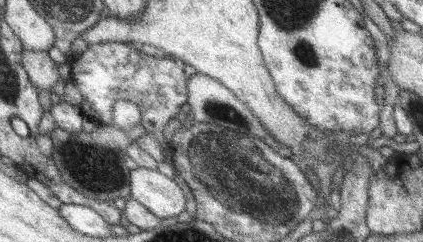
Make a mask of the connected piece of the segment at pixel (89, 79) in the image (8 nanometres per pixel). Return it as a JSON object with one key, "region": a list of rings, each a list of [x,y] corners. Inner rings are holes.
{"region":[[[102,43],[92,44],[78,56],[73,56],[70,61],[70,79],[68,82],[74,84],[81,97],[81,114],[97,125],[108,125],[112,117],[112,106],[118,100],[132,102],[139,110],[139,124],[144,128],[147,135],[155,139],[161,149],[167,148],[167,142],[162,136],[165,125],[172,120],[180,111],[180,106],[186,102],[187,77],[183,72],[184,64],[174,58],[154,58],[146,56],[124,43]]]}

